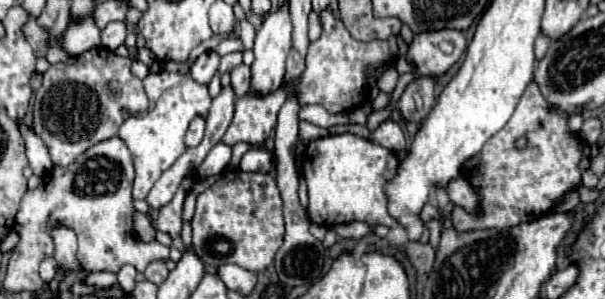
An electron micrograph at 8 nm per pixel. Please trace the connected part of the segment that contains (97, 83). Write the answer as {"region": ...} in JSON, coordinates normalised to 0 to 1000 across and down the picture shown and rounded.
{"region":[[[175,157],[142,171],[139,184],[116,191],[106,211],[83,217],[83,231],[73,244],[69,291],[60,304],[56,324],[56,445],[76,478],[86,552],[89,559],[112,559],[119,552],[129,518],[136,518],[145,492],[192,458],[195,425],[218,385],[238,378],[245,365],[245,324],[238,311],[238,284],[228,258],[215,244],[215,191],[195,191],[188,171],[179,171]]]}

